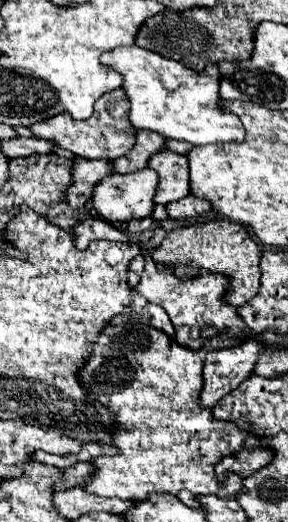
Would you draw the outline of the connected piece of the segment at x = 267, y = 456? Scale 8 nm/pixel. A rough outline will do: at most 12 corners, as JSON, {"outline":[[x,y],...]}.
{"outline":[[267,445],[243,449],[215,465],[219,479],[227,471],[243,477],[271,463]]}

